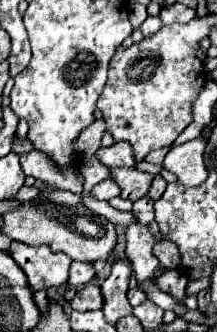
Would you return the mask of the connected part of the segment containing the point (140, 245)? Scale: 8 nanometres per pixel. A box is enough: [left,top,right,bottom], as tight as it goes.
[127,223,159,281]

